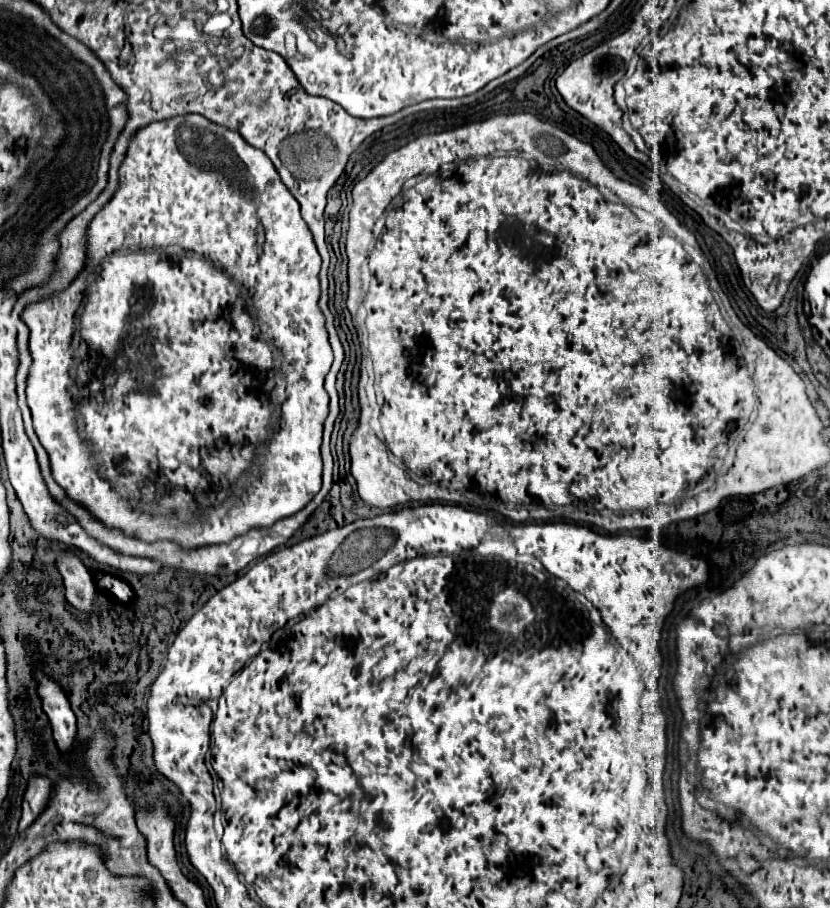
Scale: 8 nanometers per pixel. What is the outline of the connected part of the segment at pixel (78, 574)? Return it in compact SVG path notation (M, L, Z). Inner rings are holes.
M63 552L57 560L57 566L65 580L67 602L75 610L79 610L83 614L91 614L93 606L97 602L97 590L95 590L93 578L91 578L89 570L85 568L85 564L73 552Z

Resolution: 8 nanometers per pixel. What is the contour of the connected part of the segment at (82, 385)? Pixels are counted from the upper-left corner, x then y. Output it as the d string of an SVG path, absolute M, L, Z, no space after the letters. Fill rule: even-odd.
M181 114L167 120L151 122L139 128L129 140L127 154L119 168L119 186L113 198L89 222L87 232L85 232L85 242L87 242L87 248L85 248L87 260L85 260L83 274L79 274L65 290L55 292L51 296L41 298L39 302L25 306L21 314L21 320L29 326L29 354L31 354L31 368L27 376L27 406L33 414L35 434L39 436L39 442L49 454L51 476L65 490L67 498L81 504L95 520L99 520L109 530L123 530L127 536L149 542L149 544L157 540L173 540L173 544L177 544L185 552L197 550L201 546L211 546L211 544L227 544L233 538L243 536L253 528L273 526L279 518L287 518L303 510L313 500L313 496L321 490L323 462L321 462L319 448L321 448L323 424L325 424L325 418L329 416L329 394L323 388L323 380L331 368L333 352L329 346L325 316L317 306L319 296L321 296L321 288L319 288L321 256L315 248L309 226L299 214L297 200L293 198L293 194L289 194L289 190L281 182L273 162L265 158L261 150L247 144L239 132L233 132L221 124L215 124L203 118L201 114ZM169 246L181 246L187 254L181 256L177 262L173 262L165 250ZM73 318L79 326L81 340L87 344L87 360L77 360L71 350L71 338L75 332ZM273 346L281 348L285 354L285 364L281 370L287 376L285 380L287 380L289 398L281 404L281 422L277 422L275 408L271 400L265 398L265 392L263 392L263 402L261 402L261 390L267 382L269 372L273 370ZM73 360L75 360L77 382L73 382L67 374ZM71 386L73 386L75 396L69 394ZM273 432L275 432L275 440L269 442ZM255 460L259 460L261 480L243 486L241 478L251 468L255 468ZM217 480L227 480L229 484L235 484L237 494L241 492L245 494L241 494L241 498L233 498L233 494L229 496L229 490L225 490L223 486L215 486L213 494L209 494L209 500L203 498L205 492L211 488L211 484L215 484Z

